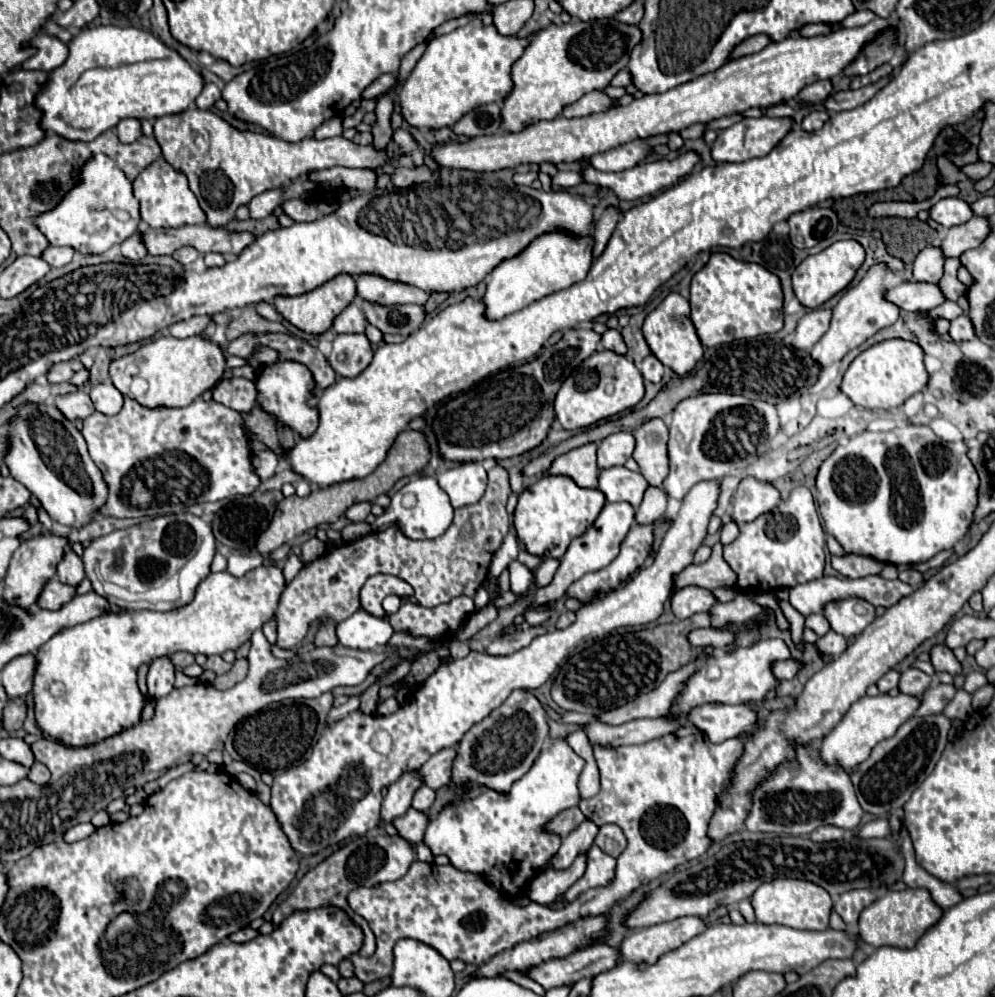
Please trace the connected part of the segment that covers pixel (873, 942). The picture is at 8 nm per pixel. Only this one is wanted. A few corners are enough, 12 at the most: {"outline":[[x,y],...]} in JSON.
{"outline":[[929,890],[887,892],[861,912],[867,946],[913,948],[939,922]]}

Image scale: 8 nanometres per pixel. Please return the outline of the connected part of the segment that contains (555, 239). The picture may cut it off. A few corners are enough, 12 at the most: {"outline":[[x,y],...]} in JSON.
{"outline":[[559,228],[503,260],[485,316],[505,318],[581,282],[593,234]]}

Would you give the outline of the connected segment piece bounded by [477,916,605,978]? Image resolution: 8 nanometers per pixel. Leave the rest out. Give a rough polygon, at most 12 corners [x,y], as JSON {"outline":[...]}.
{"outline":[[605,916],[521,942],[495,956],[477,976],[527,972],[569,956],[605,930]]}

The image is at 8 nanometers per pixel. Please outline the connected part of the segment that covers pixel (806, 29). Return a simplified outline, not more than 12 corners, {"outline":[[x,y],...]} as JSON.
{"outline":[[807,24],[799,32],[801,36],[827,36],[831,26]]}

